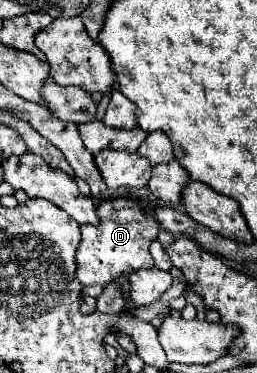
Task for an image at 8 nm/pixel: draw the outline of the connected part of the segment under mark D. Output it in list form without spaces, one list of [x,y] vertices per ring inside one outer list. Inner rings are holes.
[[[111,199],[103,201],[97,207],[101,223],[97,227],[93,225],[81,225],[81,243],[77,249],[77,281],[83,287],[89,285],[109,285],[119,277],[129,277],[133,271],[139,271],[143,267],[155,267],[153,257],[149,253],[149,245],[153,239],[157,239],[159,223],[155,217],[145,211],[137,201],[131,199]]]

